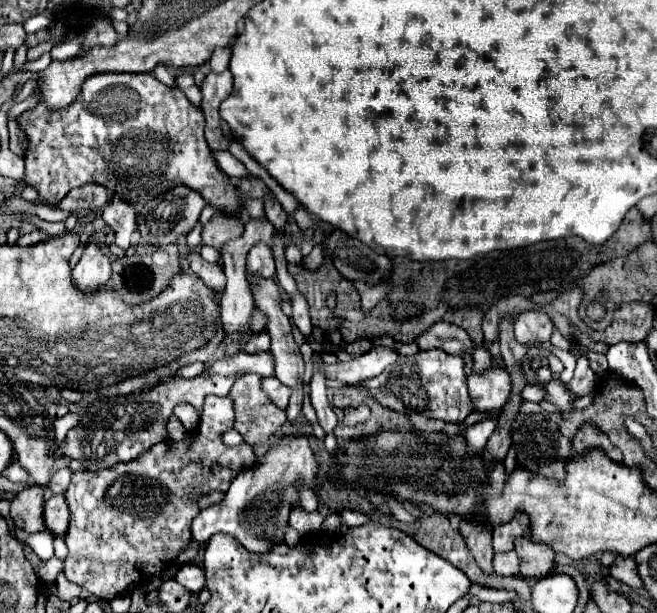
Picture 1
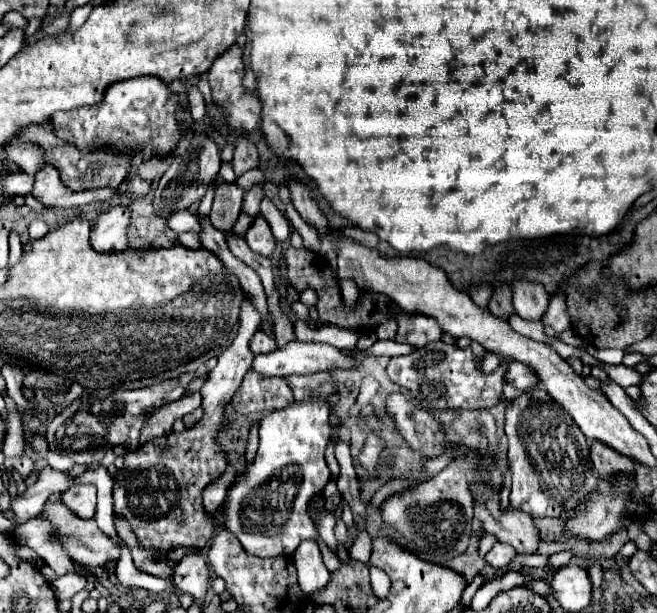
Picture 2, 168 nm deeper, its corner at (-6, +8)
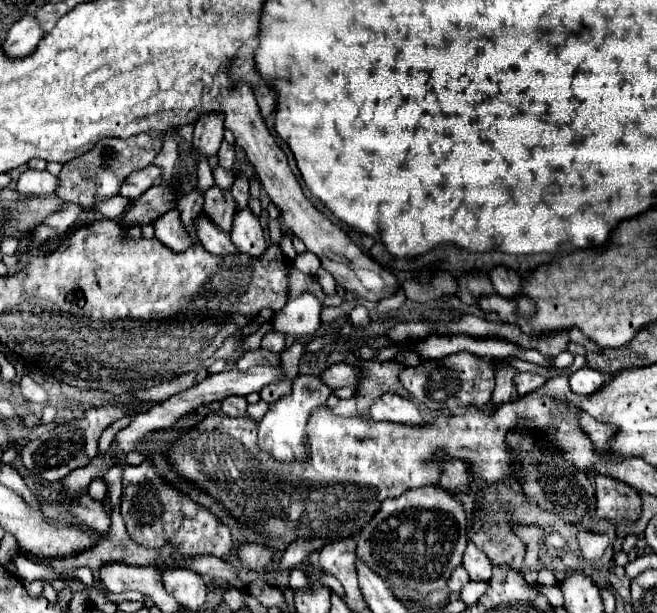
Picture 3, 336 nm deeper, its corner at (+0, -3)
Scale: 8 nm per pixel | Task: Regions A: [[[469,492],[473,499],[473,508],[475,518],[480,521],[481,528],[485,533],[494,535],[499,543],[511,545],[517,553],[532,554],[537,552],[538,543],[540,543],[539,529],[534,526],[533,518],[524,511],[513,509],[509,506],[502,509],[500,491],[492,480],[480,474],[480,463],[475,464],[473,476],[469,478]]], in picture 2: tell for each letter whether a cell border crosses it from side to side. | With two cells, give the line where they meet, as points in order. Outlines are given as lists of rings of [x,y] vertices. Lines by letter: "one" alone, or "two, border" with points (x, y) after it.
A: one

